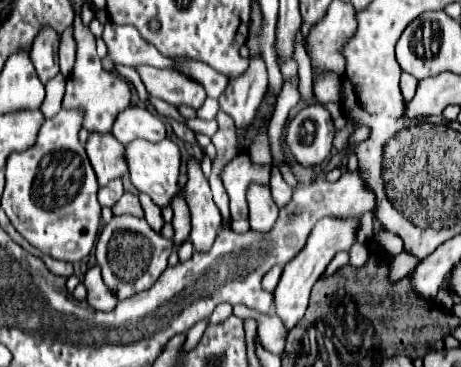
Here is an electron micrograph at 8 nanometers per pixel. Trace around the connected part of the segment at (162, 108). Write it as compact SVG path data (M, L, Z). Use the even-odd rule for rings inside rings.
M149 95L149 101L155 108L155 110L158 112L158 114L160 114L161 116L173 118L176 121L185 124L186 119L183 116L181 116L181 114L174 106L151 95Z

